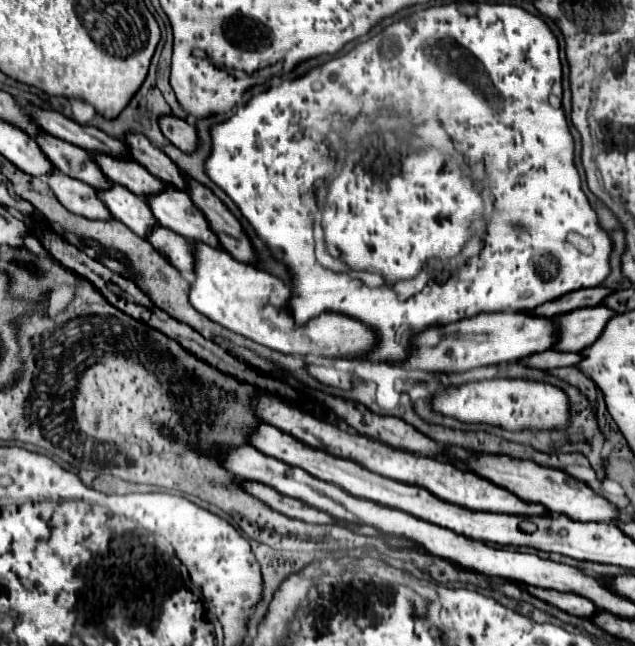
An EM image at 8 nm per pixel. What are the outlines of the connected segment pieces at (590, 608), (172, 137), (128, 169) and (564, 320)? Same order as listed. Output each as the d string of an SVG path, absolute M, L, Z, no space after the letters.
M521 585L523 589L527 589L531 595L571 613L571 615L577 615L577 617L593 617L599 609L595 607L593 601L587 601L585 597L579 597L577 593L555 593L555 591L547 591L547 589L535 589L535 587L527 587L527 585Z
M165 115L165 117L161 117L159 125L161 125L161 133L175 147L179 147L181 151L193 151L195 149L197 135L195 135L195 127L189 121L179 119L175 115Z
M91 153L95 161L99 161L99 169L103 169L105 177L109 181L115 181L119 185L125 185L135 195L147 197L153 193L159 193L163 189L163 181L147 173L139 163L131 161L115 161L115 157L103 157L103 153Z
M605 305L577 309L573 313L559 315L555 319L559 325L559 345L557 351L583 351L593 345L601 335L611 317L617 313Z

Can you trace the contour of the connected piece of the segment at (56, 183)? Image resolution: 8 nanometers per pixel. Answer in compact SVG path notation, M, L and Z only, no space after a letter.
M59 171L45 175L49 189L55 193L59 203L71 213L83 215L87 219L111 219L107 207L97 199L95 189L83 181L67 177Z

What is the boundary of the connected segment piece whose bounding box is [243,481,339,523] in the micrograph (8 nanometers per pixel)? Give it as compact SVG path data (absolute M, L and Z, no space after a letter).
M243 481L243 489L247 489L247 493L251 493L253 497L261 499L271 509L275 509L275 511L279 511L279 513L283 513L287 517L295 517L295 519L301 519L301 521L307 521L307 523L339 523L331 515L327 515L323 511L317 511L317 509L313 509L309 505L303 505L301 501L297 501L293 497L281 495L275 489L263 485L263 483Z

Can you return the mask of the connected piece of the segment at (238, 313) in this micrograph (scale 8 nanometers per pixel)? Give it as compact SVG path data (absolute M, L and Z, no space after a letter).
M193 241L191 247L195 257L195 281L189 287L189 301L201 315L223 325L225 329L279 353L313 353L329 359L361 355L375 343L375 333L371 329L339 313L323 313L297 329L293 317L285 311L291 289L279 277L235 261L227 251L207 243Z

